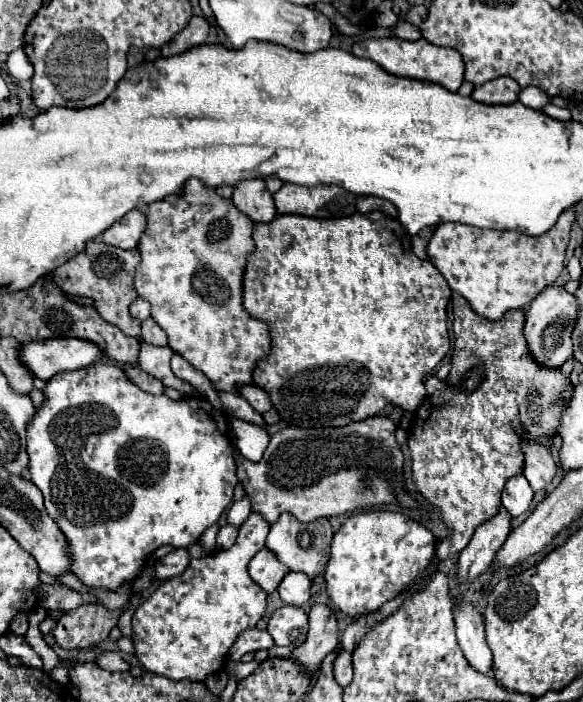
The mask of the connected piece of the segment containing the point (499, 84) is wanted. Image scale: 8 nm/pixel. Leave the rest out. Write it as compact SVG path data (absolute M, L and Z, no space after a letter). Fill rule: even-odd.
M501 77L489 83L483 83L481 87L475 87L471 97L487 105L511 105L519 101L519 93L521 93L521 87L515 83L515 79Z

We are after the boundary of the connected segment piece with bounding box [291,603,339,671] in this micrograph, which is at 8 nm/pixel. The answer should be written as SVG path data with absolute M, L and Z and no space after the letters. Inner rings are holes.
M315 603L309 613L309 633L307 641L295 649L291 655L301 665L317 671L319 663L335 651L339 643L339 629L337 629L337 615L329 605Z

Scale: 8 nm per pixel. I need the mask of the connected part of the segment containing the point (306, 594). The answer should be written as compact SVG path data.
M289 571L289 573L283 577L283 581L281 581L281 585L279 585L277 591L279 591L281 599L283 599L287 605L303 605L303 603L309 601L309 597L311 597L309 587L311 587L311 581L307 579L307 575Z

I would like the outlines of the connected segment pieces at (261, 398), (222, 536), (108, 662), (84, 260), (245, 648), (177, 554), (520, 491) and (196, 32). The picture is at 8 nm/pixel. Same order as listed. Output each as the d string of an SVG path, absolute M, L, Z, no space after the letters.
M257 385L243 387L243 389L241 389L241 395L243 395L259 413L267 413L267 411L273 407L269 395L265 393L265 389L261 389L261 387L257 387Z
M223 525L217 535L217 547L229 547L235 543L235 539L237 539L237 529L231 525Z
M105 651L103 655L99 655L95 663L107 671L129 671L129 663L123 661L119 653L111 653L111 651Z
M93 239L81 255L75 255L69 259L69 263L57 267L53 271L53 281L71 295L83 295L91 297L95 301L95 309L101 313L101 317L113 325L117 325L125 335L139 337L141 335L141 321L135 321L129 315L129 305L135 301L137 293L133 287L133 277L135 277L135 267L139 265L141 255L137 249L125 251L119 247L109 247L101 239Z
M249 629L232 645L229 657L233 661L240 661L245 653L257 651L257 649L271 649L271 647L275 647L275 641L267 631Z
M173 549L171 553L167 553L165 557L161 557L157 563L155 563L155 577L165 581L169 577L175 577L175 575L181 575L189 563L189 553L187 549Z
M519 475L517 479L509 479L509 483L503 489L503 507L513 519L519 519L527 513L533 501L533 489L529 487L527 479Z
M193 17L189 21L189 25L185 27L185 31L181 31L171 43L167 43L161 51L163 55L175 55L175 53L181 53L193 45L201 45L207 41L207 35L209 35L209 25L203 17Z

